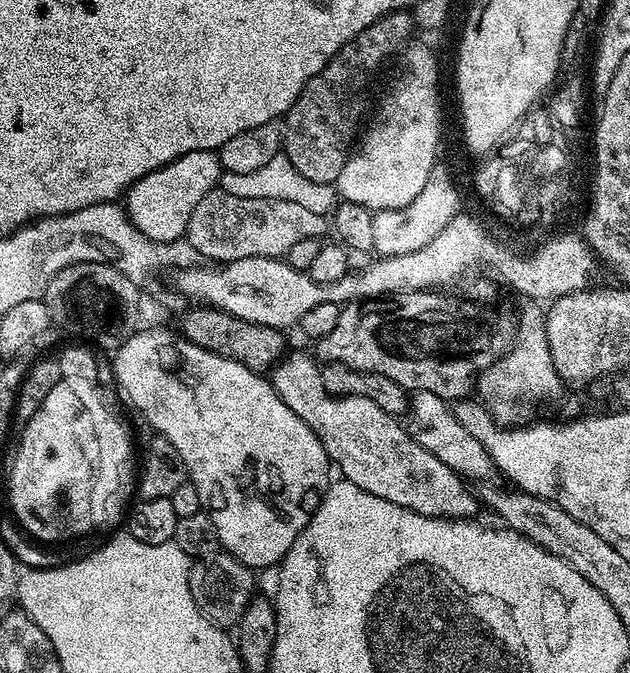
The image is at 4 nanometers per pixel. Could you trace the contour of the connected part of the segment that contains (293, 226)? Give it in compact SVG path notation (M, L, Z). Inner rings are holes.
M217 186L190 214L186 239L197 257L208 262L227 262L242 258L284 258L288 248L303 240L319 241L330 232L330 224L322 214L314 214L299 202L282 202L274 198L237 198Z

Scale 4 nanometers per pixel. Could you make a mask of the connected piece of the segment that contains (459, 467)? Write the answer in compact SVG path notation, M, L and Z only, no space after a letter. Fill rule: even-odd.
M429 392L411 393L406 427L411 432L414 442L418 442L418 446L426 446L426 450L430 450L430 454L434 454L434 458L446 462L446 466L450 466L450 470L454 470L465 479L471 480L472 478L474 480L484 480L480 482L488 482L491 481L488 480L491 476L495 477L497 475L496 463L490 458L486 446L482 446L482 442L478 442L478 438L474 438L474 434L470 434L470 430L466 430L466 426L462 426L462 422L450 407L449 401L438 398L438 394L430 394Z

